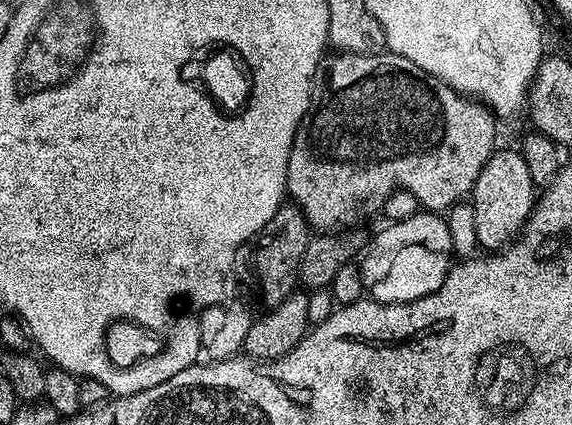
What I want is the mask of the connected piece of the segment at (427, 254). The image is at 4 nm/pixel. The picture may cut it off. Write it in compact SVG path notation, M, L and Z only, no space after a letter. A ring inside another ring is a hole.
M419 209L415 215L404 221L390 221L386 228L375 237L366 251L366 256L360 259L365 294L378 303L411 303L423 299L440 289L452 266L450 254L454 251L454 235L445 223L441 214Z

